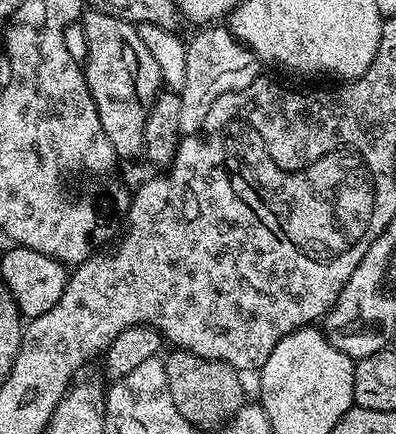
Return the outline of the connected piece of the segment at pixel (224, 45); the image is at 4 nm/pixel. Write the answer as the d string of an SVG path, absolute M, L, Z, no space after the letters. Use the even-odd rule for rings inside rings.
M211 25L195 40L187 43L185 57L185 89L179 92L181 97L181 132L183 135L194 135L201 129L213 101L230 91L240 91L248 87L254 79L260 78L260 60L235 34L223 25Z

